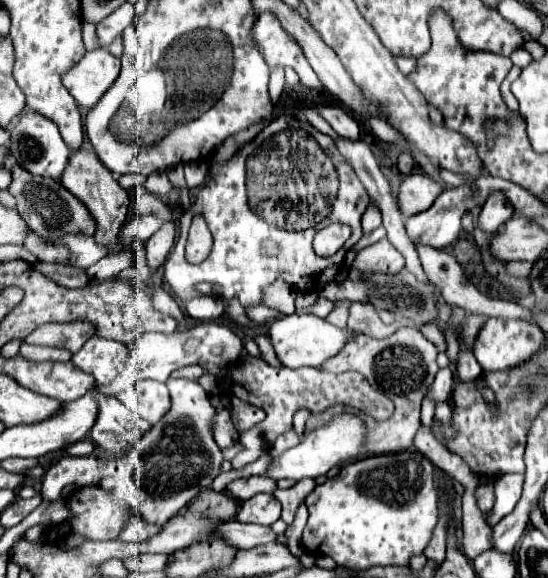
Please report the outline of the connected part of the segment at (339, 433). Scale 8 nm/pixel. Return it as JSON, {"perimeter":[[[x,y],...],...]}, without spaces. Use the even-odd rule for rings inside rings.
{"perimeter":[[[342,414],[336,416],[328,426],[312,432],[310,436],[302,438],[302,442],[290,450],[286,450],[282,456],[274,458],[272,464],[268,466],[266,474],[272,480],[288,478],[288,480],[302,480],[302,478],[318,478],[326,474],[332,466],[344,464],[350,460],[356,460],[358,456],[364,454],[364,440],[366,440],[366,428],[360,418],[354,414]]]}

